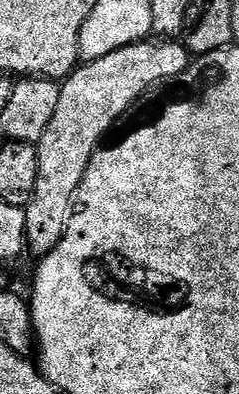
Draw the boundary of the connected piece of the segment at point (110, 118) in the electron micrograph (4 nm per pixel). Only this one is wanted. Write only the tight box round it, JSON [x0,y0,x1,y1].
[25,39,193,258]

